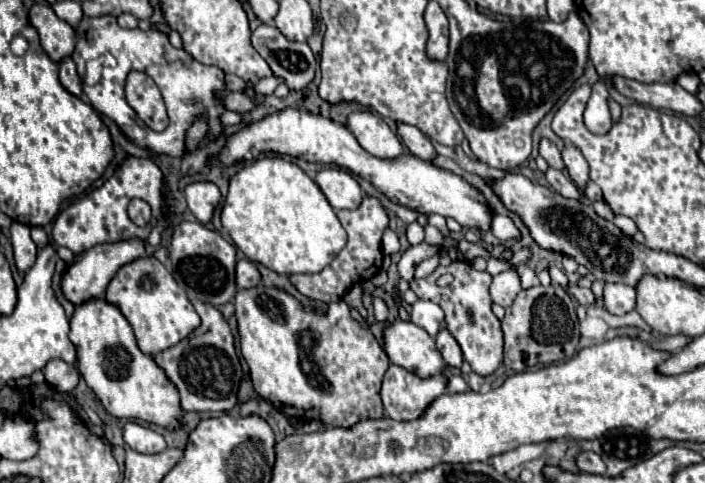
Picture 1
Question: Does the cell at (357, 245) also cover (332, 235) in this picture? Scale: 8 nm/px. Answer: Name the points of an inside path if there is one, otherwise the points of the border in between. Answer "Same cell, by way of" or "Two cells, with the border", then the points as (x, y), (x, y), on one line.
Two cells, with the border (289, 276), (292, 274), (320, 273), (343, 250), (343, 247), (347, 244), (348, 235), (345, 229), (343, 229), (336, 212)

